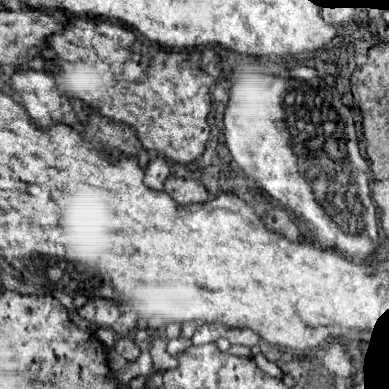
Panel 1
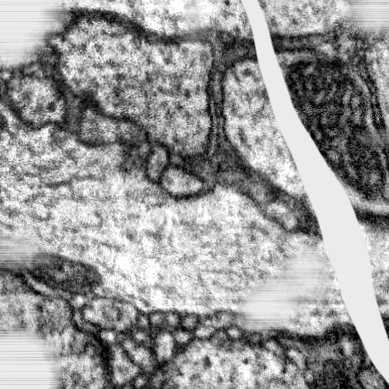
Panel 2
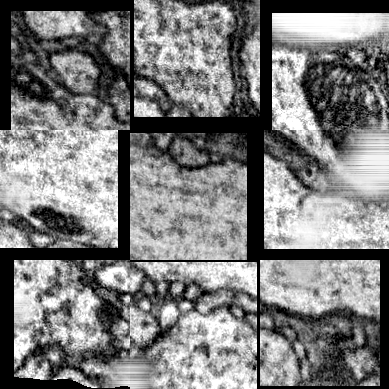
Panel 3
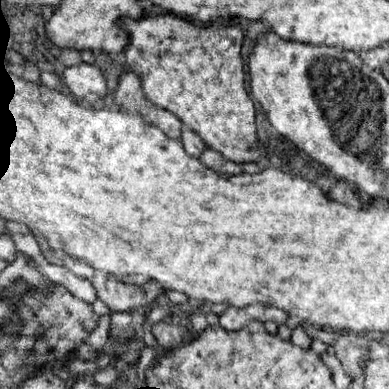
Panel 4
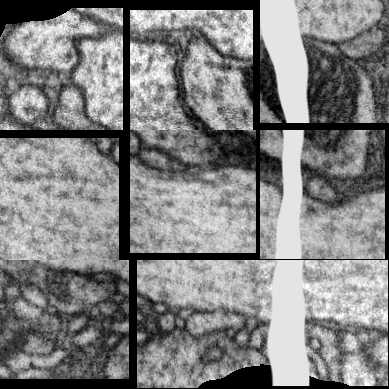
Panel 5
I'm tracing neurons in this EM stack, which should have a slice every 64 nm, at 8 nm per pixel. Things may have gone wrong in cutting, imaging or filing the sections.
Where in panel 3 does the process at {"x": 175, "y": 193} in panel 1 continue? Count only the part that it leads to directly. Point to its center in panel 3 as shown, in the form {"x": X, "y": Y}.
{"x": 182, "y": 150}

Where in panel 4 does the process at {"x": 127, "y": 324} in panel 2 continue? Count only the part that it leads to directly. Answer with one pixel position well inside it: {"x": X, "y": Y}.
{"x": 120, "y": 297}

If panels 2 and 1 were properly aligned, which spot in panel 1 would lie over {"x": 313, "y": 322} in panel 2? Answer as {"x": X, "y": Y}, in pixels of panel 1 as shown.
{"x": 306, "y": 334}

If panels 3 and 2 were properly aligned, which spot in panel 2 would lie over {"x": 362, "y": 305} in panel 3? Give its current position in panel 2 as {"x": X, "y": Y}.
{"x": 386, "y": 310}

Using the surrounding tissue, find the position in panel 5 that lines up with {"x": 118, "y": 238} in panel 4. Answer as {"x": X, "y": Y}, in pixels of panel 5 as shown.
{"x": 62, "y": 257}

